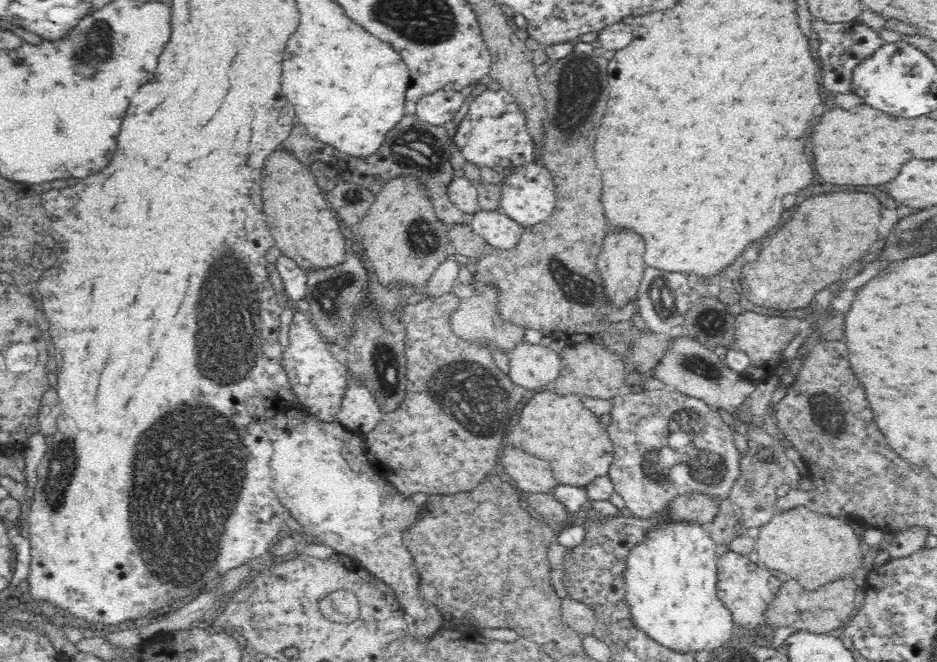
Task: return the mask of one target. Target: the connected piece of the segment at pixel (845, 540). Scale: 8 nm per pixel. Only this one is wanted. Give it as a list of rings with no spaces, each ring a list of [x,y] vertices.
[[[796,507],[788,512],[775,514],[768,524],[764,524],[761,533],[754,542],[754,551],[758,554],[760,564],[769,571],[778,570],[788,578],[796,578],[796,582],[806,590],[815,591],[829,582],[850,576],[863,562],[865,553],[860,536],[852,530],[852,526],[842,520],[829,518],[809,512],[806,507]]]

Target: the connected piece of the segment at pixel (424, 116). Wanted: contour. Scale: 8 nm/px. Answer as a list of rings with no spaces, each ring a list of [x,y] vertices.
[[[450,89],[426,94],[416,102],[416,117],[433,125],[442,125],[453,120],[463,103],[463,96]]]

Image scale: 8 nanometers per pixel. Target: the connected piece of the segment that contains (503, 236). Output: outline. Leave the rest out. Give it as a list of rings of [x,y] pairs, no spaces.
[[[478,209],[468,215],[467,223],[474,234],[501,250],[512,248],[525,227],[500,210]]]

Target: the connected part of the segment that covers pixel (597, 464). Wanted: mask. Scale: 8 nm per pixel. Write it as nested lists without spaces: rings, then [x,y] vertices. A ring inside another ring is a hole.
[[[551,387],[529,393],[518,424],[507,431],[505,445],[521,449],[552,464],[552,471],[562,485],[587,487],[594,478],[609,475],[614,448],[598,416],[594,416],[578,394],[560,395]]]

